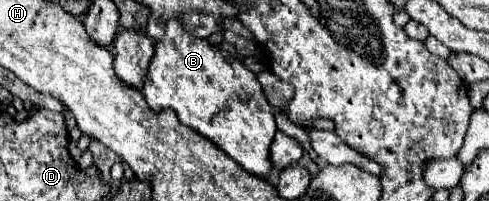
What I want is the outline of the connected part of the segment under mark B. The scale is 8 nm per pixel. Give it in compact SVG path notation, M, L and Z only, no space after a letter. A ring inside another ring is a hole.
M175 18L167 22L163 38L155 42L155 56L149 62L141 92L153 110L175 110L181 124L215 142L247 172L263 178L269 176L269 146L277 124L275 110L263 96L255 74L239 60L229 60L207 39L191 36Z

